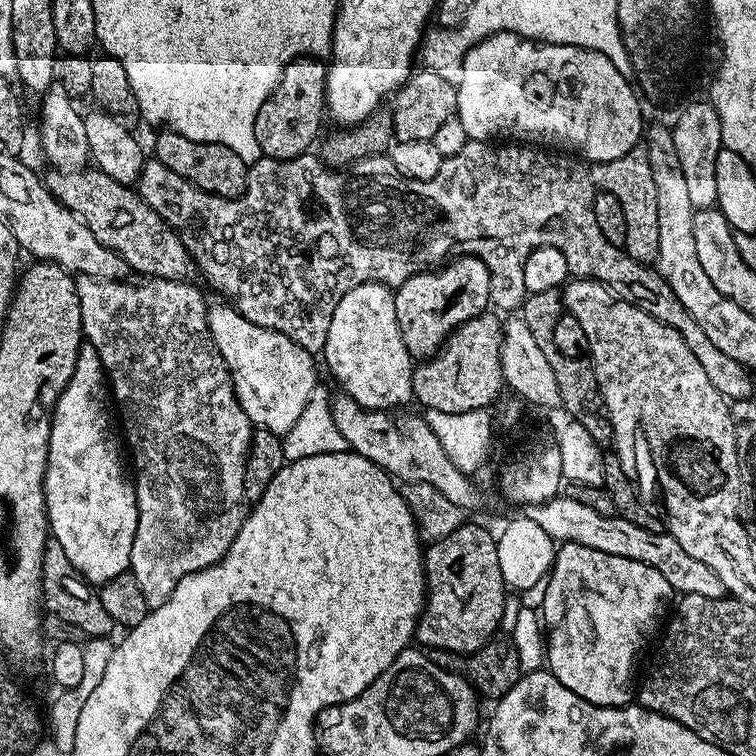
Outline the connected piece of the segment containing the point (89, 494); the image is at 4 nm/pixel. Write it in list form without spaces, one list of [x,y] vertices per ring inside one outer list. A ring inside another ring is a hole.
[[[81,347],[74,374],[70,374],[70,382],[66,382],[66,390],[62,390],[52,413],[44,501],[51,539],[66,550],[66,558],[92,586],[110,582],[129,571],[130,550],[138,530],[136,485],[124,477],[120,465],[117,429],[104,405],[109,400],[106,373],[95,348]]]

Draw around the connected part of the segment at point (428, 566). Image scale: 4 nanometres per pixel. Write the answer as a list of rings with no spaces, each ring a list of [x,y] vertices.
[[[465,522],[458,530],[454,530],[454,534],[431,541],[423,549],[423,554],[426,599],[424,611],[416,622],[415,643],[425,649],[441,648],[444,652],[460,652],[459,654],[477,652],[482,645],[499,633],[496,631],[504,620],[506,585],[502,578],[502,570],[498,567],[496,538],[479,523]]]

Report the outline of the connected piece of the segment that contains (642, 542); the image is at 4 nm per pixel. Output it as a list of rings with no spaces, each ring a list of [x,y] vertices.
[[[561,494],[548,500],[545,504],[529,507],[526,514],[550,538],[557,542],[590,546],[590,550],[602,550],[602,554],[618,554],[618,558],[634,558],[634,562],[646,562],[646,566],[654,566],[666,582],[670,582],[673,593],[702,594],[707,598],[720,598],[725,595],[725,588],[714,570],[706,566],[706,562],[698,562],[698,558],[690,558],[682,546],[667,531],[651,532],[642,530],[642,526],[634,526],[634,522],[626,522],[621,516],[603,516],[598,510],[590,510],[590,506],[582,506],[582,502],[573,500],[571,495]]]

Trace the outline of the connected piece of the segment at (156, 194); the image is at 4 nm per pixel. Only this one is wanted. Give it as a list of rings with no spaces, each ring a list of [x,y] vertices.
[[[469,140],[468,144],[453,156],[445,158],[442,166],[438,170],[438,174],[434,174],[434,178],[429,180],[411,180],[405,176],[400,176],[394,170],[394,162],[391,158],[384,154],[368,154],[353,166],[349,172],[335,172],[332,168],[327,168],[318,157],[313,154],[305,154],[295,156],[289,160],[269,160],[261,158],[255,160],[248,169],[248,181],[244,187],[241,196],[235,196],[232,200],[227,200],[221,196],[215,196],[209,192],[204,192],[198,186],[194,186],[190,182],[186,182],[186,178],[182,178],[178,174],[174,174],[174,170],[170,170],[166,166],[162,166],[162,162],[158,162],[155,158],[145,159],[144,169],[140,172],[138,181],[138,195],[141,200],[146,202],[146,206],[150,206],[150,210],[154,210],[154,214],[158,214],[167,222],[180,240],[184,243],[189,255],[192,256],[195,267],[204,271],[204,276],[216,288],[221,288],[230,299],[236,300],[234,307],[236,311],[242,313],[247,320],[254,322],[263,328],[269,328],[275,332],[286,334],[286,338],[290,338],[298,346],[305,348],[307,352],[313,354],[323,353],[326,346],[327,330],[330,327],[331,315],[334,314],[334,308],[338,306],[339,300],[348,291],[353,290],[356,286],[362,286],[363,283],[380,283],[388,285],[389,288],[395,290],[400,285],[405,284],[412,276],[417,276],[419,272],[435,270],[449,259],[459,258],[461,256],[476,256],[486,265],[489,274],[492,276],[492,295],[490,297],[493,305],[497,304],[502,311],[508,312],[504,314],[512,314],[523,305],[526,295],[526,278],[524,277],[524,267],[526,266],[526,258],[530,258],[530,254],[536,248],[542,246],[554,246],[558,250],[562,250],[562,254],[566,254],[566,262],[568,263],[569,273],[573,277],[579,279],[592,279],[604,284],[611,289],[613,293],[621,300],[629,301],[636,304],[644,312],[648,312],[655,320],[669,325],[675,329],[683,338],[688,346],[692,349],[695,358],[702,365],[702,370],[706,373],[706,378],[714,390],[718,390],[724,398],[730,402],[735,400],[744,400],[752,392],[753,377],[748,369],[730,358],[728,354],[722,352],[718,347],[714,346],[714,342],[707,338],[706,332],[695,322],[689,311],[682,306],[677,295],[674,294],[673,288],[666,282],[657,269],[639,263],[636,259],[628,256],[623,248],[616,248],[612,243],[606,240],[602,230],[598,230],[598,222],[594,218],[594,198],[598,191],[592,182],[591,171],[579,159],[567,160],[564,156],[551,156],[548,152],[539,152],[536,148],[519,148],[516,144],[508,144],[512,142],[485,142],[483,140]]]

